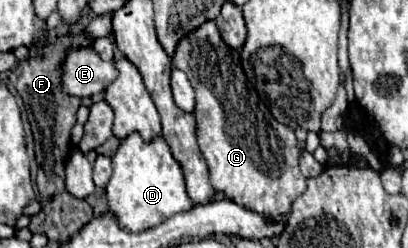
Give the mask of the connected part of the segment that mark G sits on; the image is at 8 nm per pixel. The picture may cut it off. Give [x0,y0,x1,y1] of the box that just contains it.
[172,21,306,217]

